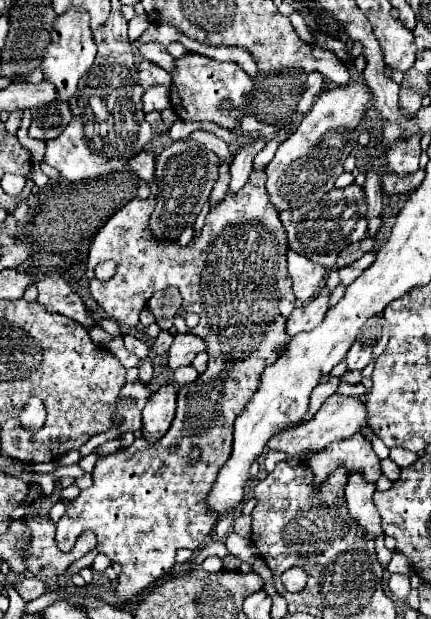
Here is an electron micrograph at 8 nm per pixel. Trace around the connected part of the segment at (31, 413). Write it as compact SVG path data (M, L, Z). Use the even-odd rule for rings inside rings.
M31 398L27 402L27 408L21 412L21 422L27 428L39 428L45 422L45 406L39 398Z

